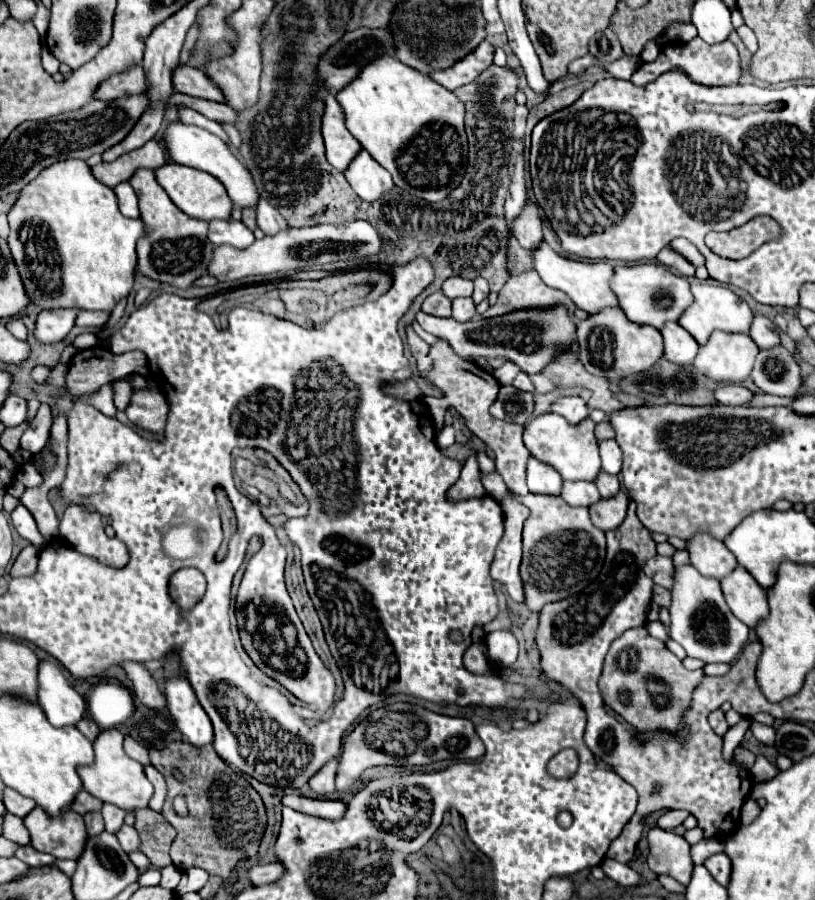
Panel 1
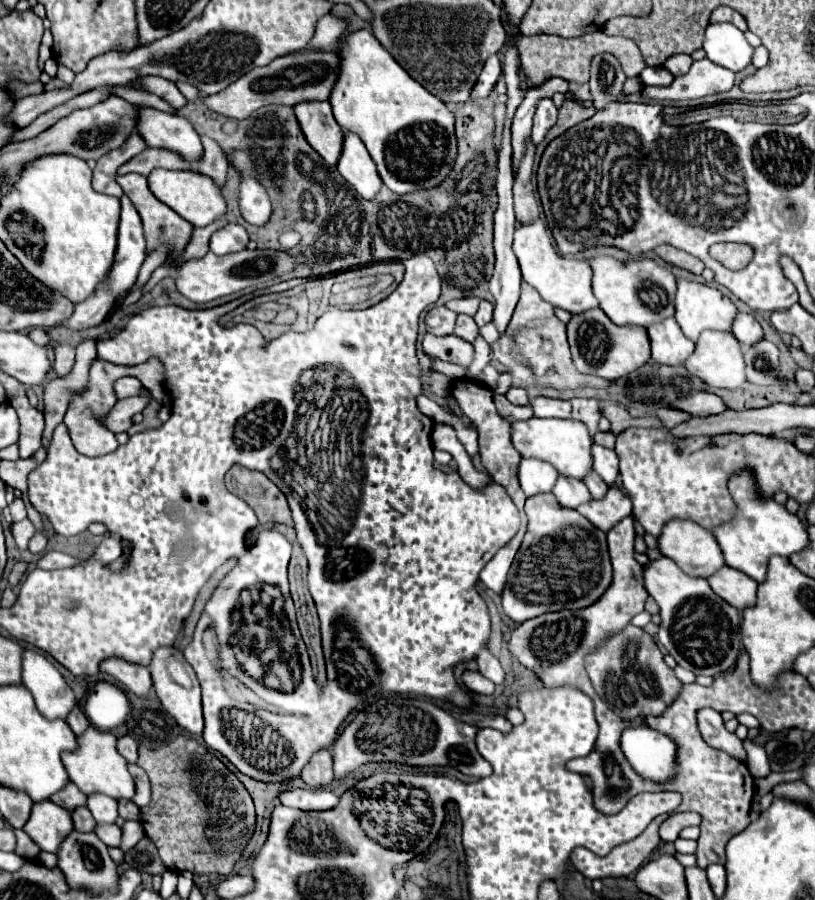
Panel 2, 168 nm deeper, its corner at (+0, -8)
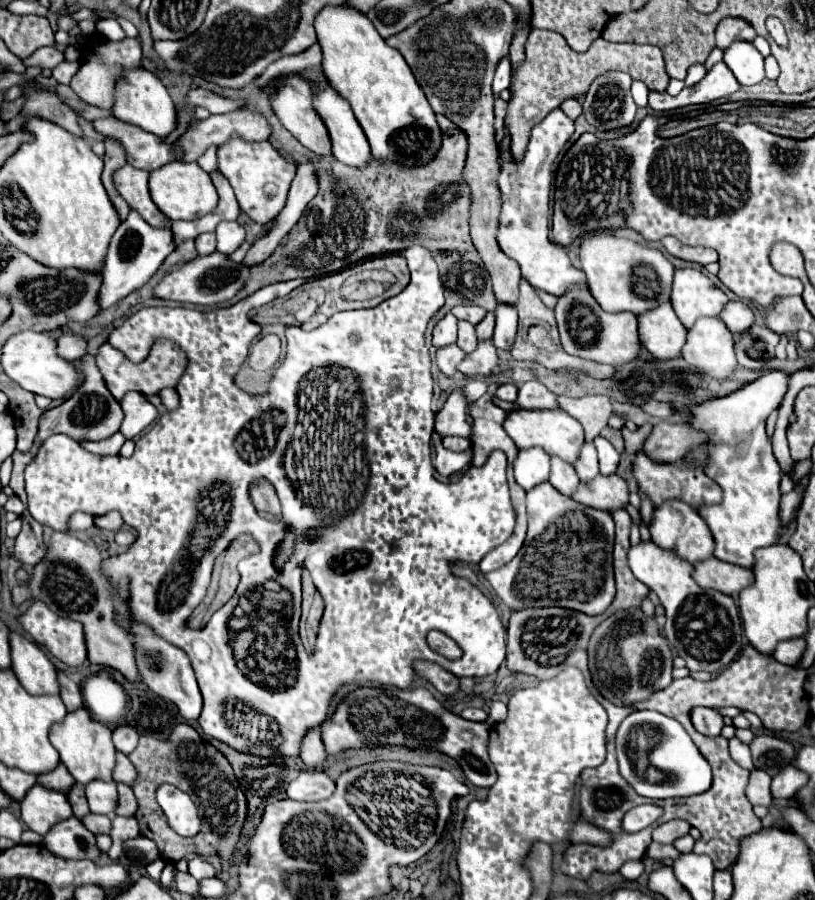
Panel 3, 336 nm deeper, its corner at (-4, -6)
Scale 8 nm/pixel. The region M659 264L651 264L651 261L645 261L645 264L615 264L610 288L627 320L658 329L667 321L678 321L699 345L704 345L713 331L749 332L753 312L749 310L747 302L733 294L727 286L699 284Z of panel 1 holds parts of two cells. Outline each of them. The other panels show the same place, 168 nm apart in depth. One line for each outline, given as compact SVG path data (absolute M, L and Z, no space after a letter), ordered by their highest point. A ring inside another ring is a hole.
M645 261L645 264L617 263L610 280L618 307L625 313L627 320L658 329L667 321L678 321L694 300L690 290L691 280L659 264L651 264L651 261Z
M691 281L690 290L693 294L693 304L681 314L678 323L693 336L699 345L704 345L709 340L713 331L729 333L748 333L752 324L753 312L749 310L747 302L733 294L727 286L711 286Z

